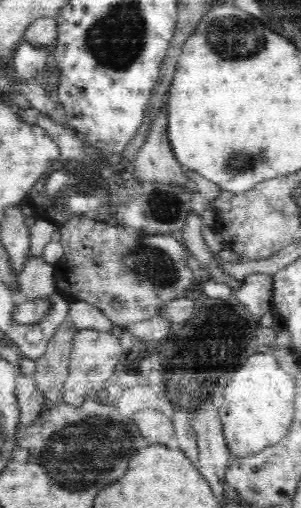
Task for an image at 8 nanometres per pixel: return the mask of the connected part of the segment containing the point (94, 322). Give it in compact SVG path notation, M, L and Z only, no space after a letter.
M81 300L69 302L68 318L73 328L78 331L94 329L100 332L113 332L117 329L99 308Z

